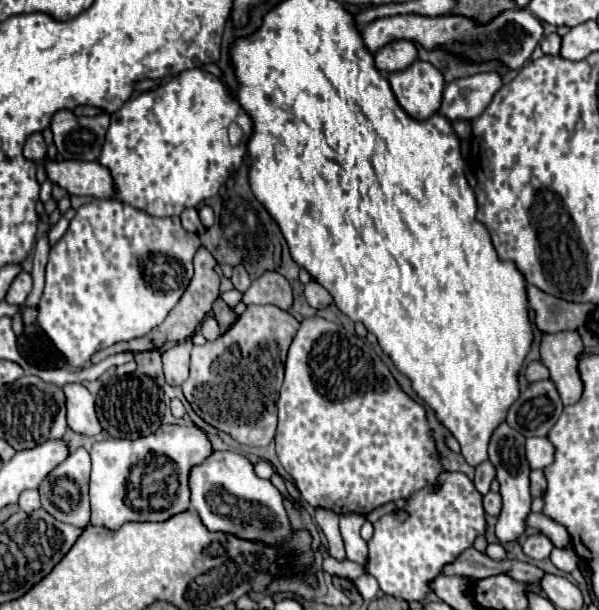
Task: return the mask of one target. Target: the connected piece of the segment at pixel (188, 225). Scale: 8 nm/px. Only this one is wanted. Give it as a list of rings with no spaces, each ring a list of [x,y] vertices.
[[[195,208],[185,209],[180,215],[180,220],[183,228],[189,232],[201,234],[205,230],[199,219],[198,210]]]

